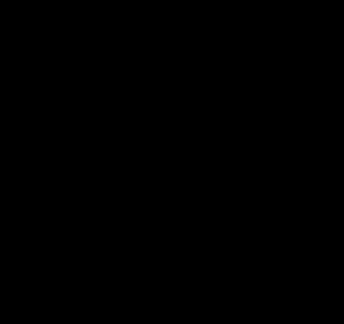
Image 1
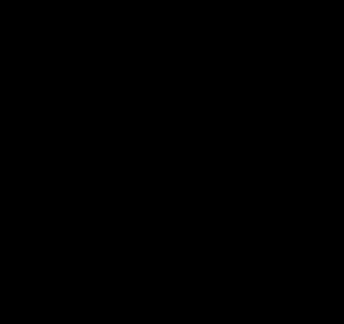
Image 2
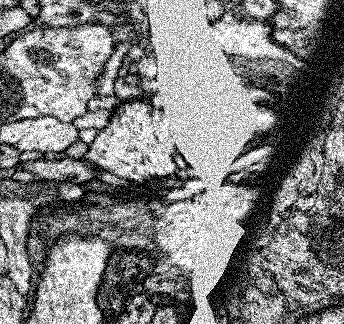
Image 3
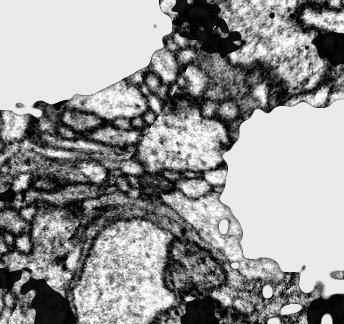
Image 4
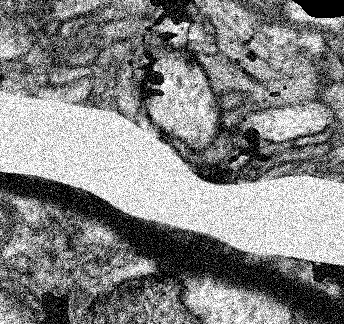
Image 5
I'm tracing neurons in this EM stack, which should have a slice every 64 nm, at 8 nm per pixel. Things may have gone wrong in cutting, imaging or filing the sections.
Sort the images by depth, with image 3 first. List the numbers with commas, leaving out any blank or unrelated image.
3, 4, 5

